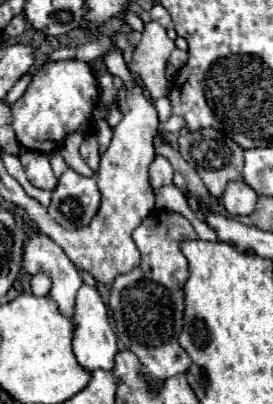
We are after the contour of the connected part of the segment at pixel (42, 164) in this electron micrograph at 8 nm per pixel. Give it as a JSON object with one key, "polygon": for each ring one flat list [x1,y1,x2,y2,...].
{"polygon":[[27,149,23,155,19,155,19,159,21,159,25,175,33,187,47,189,47,191,53,191,53,187,57,187,57,177,51,171,47,153]]}

